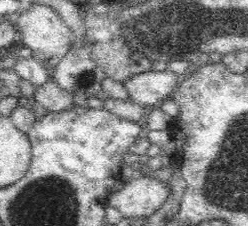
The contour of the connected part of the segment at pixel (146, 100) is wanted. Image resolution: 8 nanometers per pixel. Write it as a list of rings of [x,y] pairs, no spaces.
[[[170,70],[149,71],[125,81],[122,85],[129,92],[131,102],[143,106],[146,110],[158,107],[165,100],[172,98],[180,85],[179,75]]]

